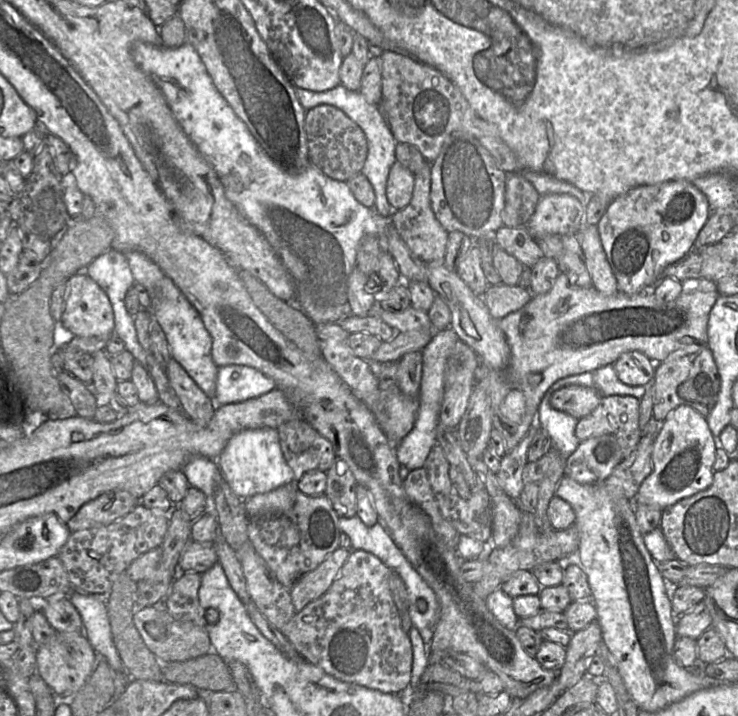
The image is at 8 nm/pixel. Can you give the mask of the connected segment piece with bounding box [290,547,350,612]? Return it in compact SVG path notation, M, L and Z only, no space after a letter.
M338 547L314 570L300 577L290 589L296 612L321 597L330 588L349 554L349 550Z

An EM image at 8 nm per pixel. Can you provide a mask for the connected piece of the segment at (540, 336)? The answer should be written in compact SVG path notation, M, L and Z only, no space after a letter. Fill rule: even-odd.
M559 272L552 288L547 293L532 295L530 301L526 305L524 305L522 308L498 320L498 326L503 331L510 348L509 365L504 371L499 372L499 371L488 369L484 365L480 364L477 370L477 375L475 379L475 385L483 388L490 399L492 427L496 429L499 433L501 433L501 430L502 430L501 426L497 426L495 424L494 411L496 411L501 399L511 390L518 389L522 391L523 394L526 395L526 400L528 401L527 414L531 415L531 422L533 423L536 419L538 407L544 394L553 383L555 383L557 380L561 378L571 376L571 375L581 374L585 372L594 372L601 367L604 367L609 364L614 364L614 362L622 354L626 352L631 352L631 351L641 352L644 355L646 355L651 361L657 361L657 364L659 364L660 362L663 362L664 360L669 358L669 356L674 356L674 355L689 355L689 356L694 357L703 348L707 347L707 342L708 342L707 331L708 331L709 316L710 316L710 312L713 306L715 305L720 295L717 290L716 282L714 281L710 281L707 279L688 279L684 281L683 284L684 284L684 287L680 295L675 300L670 301L670 302L663 302L663 301L658 300L654 296L654 293L651 291L651 289L645 290L633 295L624 294L620 292L619 290L616 294L605 295L599 292L594 286L591 286L589 288L583 288L583 287L571 284L567 276L564 273Z

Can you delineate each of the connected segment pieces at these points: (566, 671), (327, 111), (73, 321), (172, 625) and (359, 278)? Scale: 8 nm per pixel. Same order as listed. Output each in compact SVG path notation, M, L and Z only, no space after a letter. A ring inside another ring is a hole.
M597 621L572 633L566 647L566 659L557 672L557 681L561 691L574 686L586 673L591 658L596 654L602 641L602 630Z
M318 105L307 110L304 121L308 158L326 176L347 181L359 173L367 156L367 140L362 129L333 105Z
M84 273L72 275L67 282L62 325L77 337L114 334L114 311L105 291Z
M154 604L137 611L133 622L146 647L162 664L186 661L212 651L206 626L198 626L189 621L176 621L163 606Z
M355 267L349 275L347 283L349 313L351 315L366 317L375 308L376 301L371 288L374 288L374 281L370 275L364 274Z

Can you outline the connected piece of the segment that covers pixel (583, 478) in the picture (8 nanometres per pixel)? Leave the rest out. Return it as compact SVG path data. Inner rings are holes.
M612 434L580 441L577 449L566 459L564 475L582 484L593 484L604 481L622 461L621 449Z

